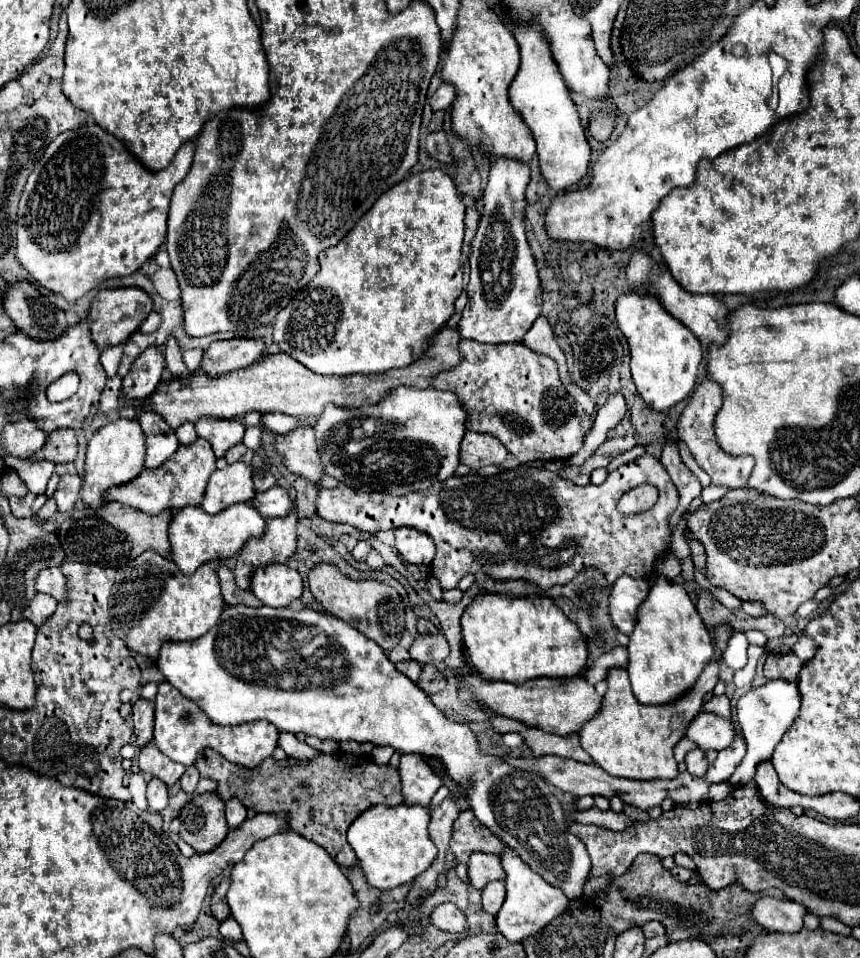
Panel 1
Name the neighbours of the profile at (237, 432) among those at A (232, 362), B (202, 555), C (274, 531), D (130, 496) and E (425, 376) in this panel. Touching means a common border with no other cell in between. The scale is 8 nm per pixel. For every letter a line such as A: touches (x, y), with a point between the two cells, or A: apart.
A: apart
B: apart
C: apart
D: touches (209, 444)
E: touches (217, 418)

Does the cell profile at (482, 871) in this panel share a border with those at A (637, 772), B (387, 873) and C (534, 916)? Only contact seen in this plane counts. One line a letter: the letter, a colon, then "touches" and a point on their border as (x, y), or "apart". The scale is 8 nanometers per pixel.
A: apart
B: apart
C: touches (503, 867)

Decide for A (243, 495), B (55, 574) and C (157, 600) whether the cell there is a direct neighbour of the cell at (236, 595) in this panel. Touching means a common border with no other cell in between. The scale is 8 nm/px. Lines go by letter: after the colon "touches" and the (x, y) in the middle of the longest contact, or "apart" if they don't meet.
A: apart
B: apart
C: touches (220, 586)

